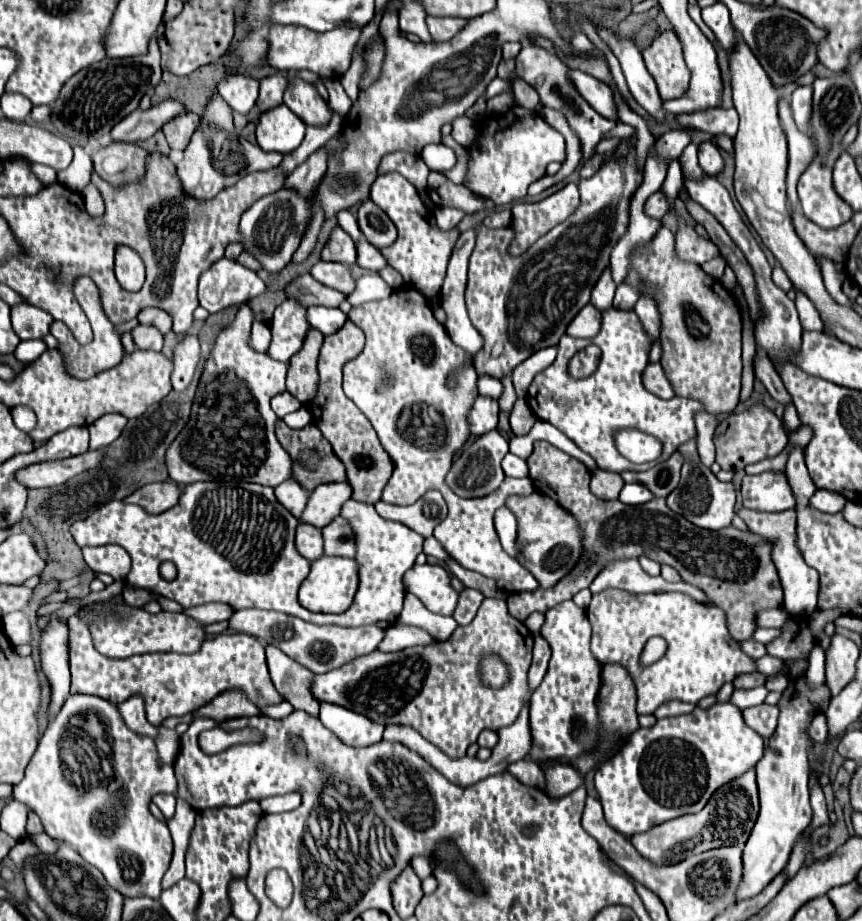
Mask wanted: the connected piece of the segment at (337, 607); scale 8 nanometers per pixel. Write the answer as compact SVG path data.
M320 556L310 564L310 574L300 586L300 604L312 612L344 612L358 590L358 566L352 558Z

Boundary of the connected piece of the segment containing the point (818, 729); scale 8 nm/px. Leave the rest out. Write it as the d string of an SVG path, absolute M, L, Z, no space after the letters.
M818 714L812 724L810 724L810 738L818 744L824 744L828 738L828 726L826 726L826 718L824 714Z

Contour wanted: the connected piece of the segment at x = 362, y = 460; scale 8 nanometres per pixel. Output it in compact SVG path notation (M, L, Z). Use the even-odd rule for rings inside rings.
M346 322L338 332L324 336L324 344L320 348L318 356L318 392L316 396L306 404L306 408L314 414L314 424L320 428L322 436L332 444L334 454L344 462L346 466L346 478L352 486L352 498L356 502L364 504L376 504L380 500L382 488L386 486L386 480L390 478L390 472L394 470L390 456L382 448L376 432L370 428L370 422L358 406L352 404L352 400L346 398L342 392L342 364L346 360L352 360L362 350L362 344L366 342L366 336L362 336L362 330L354 324Z

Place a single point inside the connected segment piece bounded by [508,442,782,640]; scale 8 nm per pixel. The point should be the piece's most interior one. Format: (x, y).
(733, 567)

